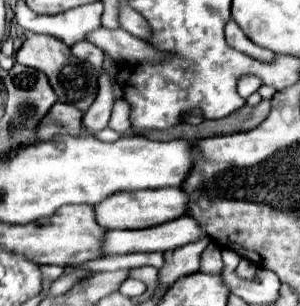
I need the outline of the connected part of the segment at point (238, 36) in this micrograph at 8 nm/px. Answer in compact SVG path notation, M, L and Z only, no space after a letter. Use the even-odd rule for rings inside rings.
M229 20L229 22L225 24L225 38L227 38L227 44L229 44L231 48L235 48L235 50L239 50L239 52L245 52L245 54L251 56L251 58L273 60L273 56L275 56L271 50L253 44L233 20Z

